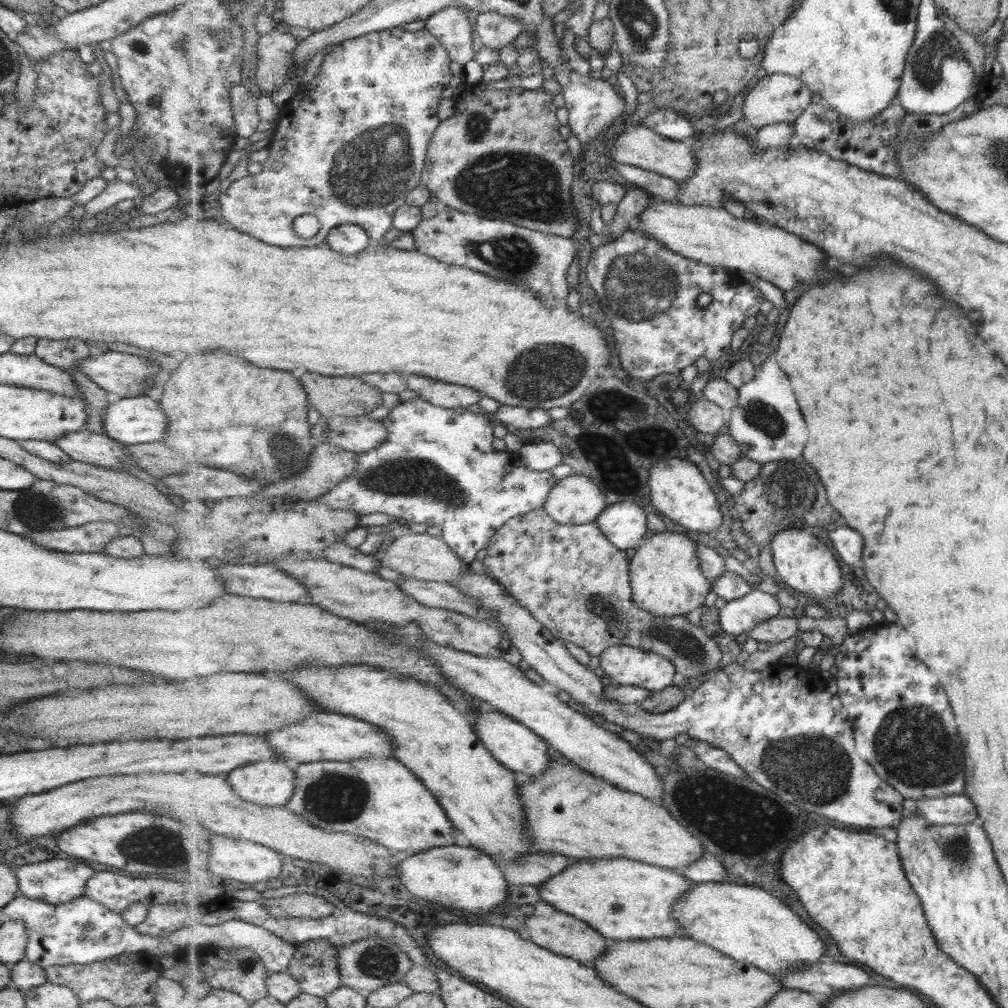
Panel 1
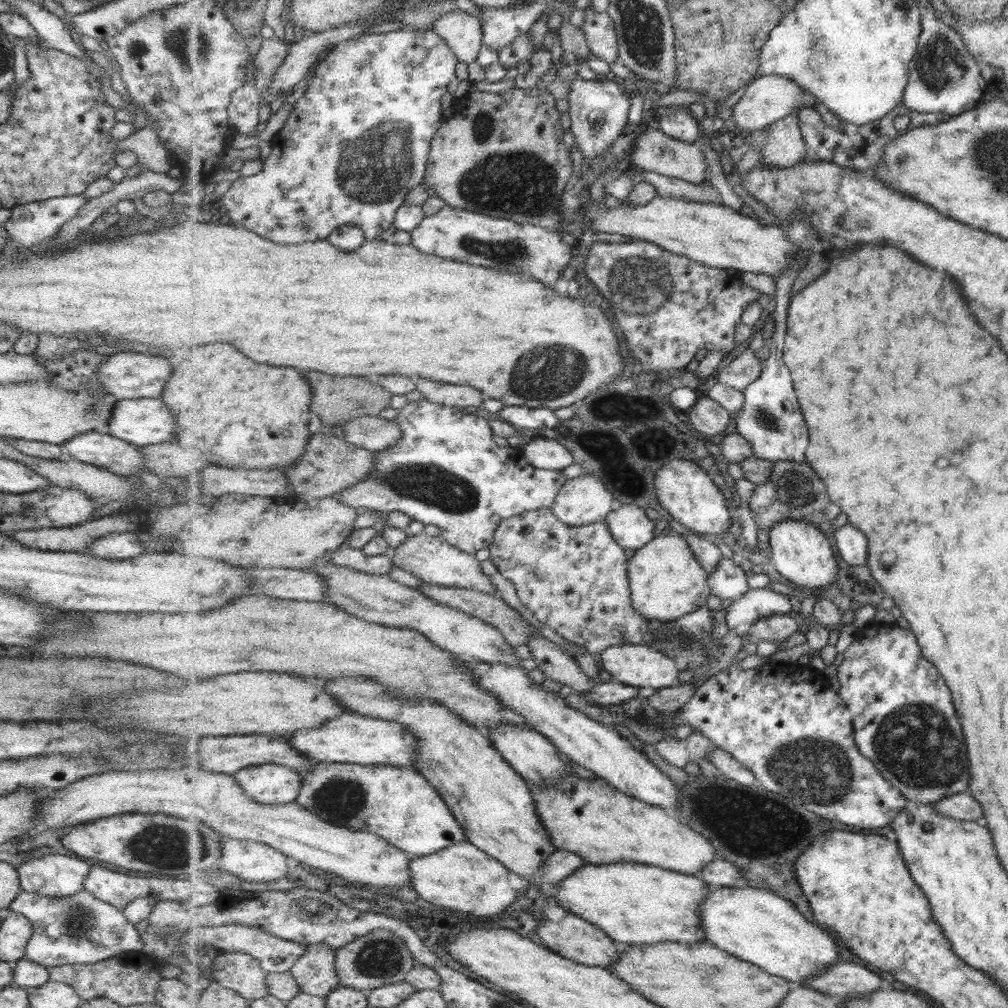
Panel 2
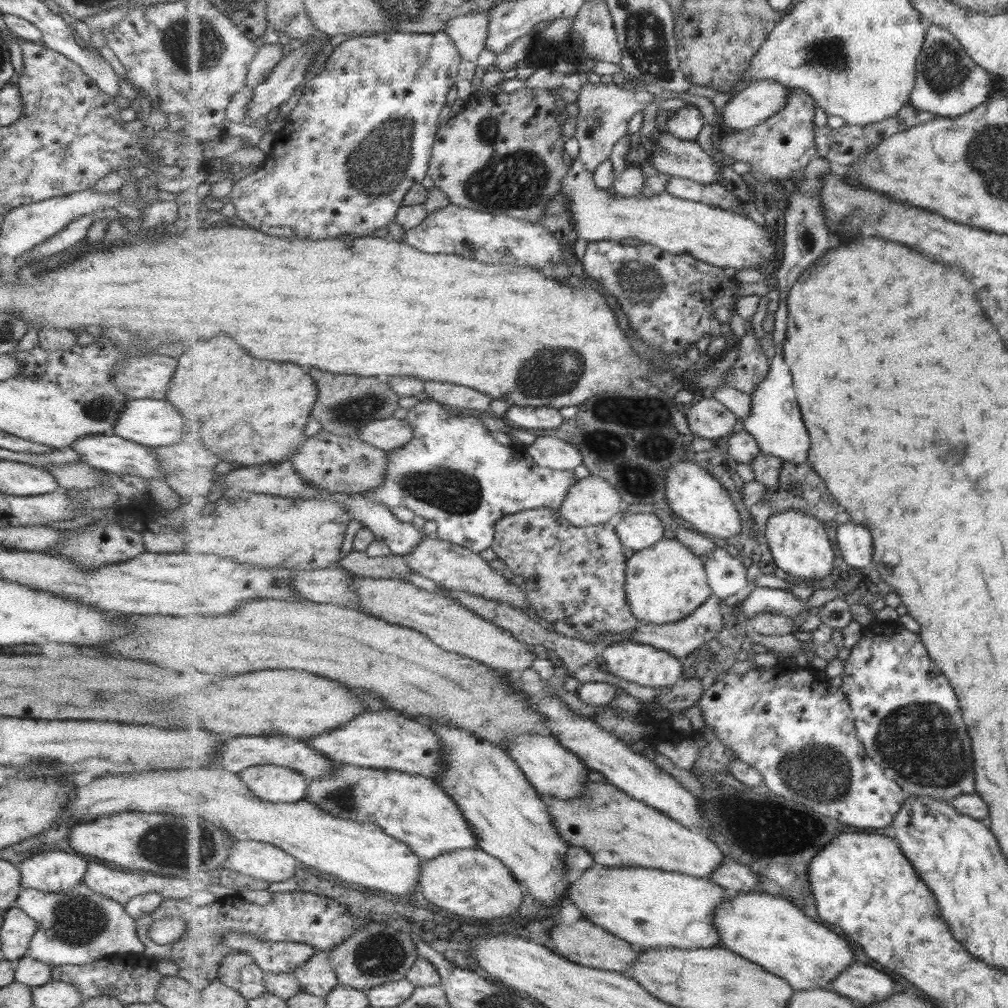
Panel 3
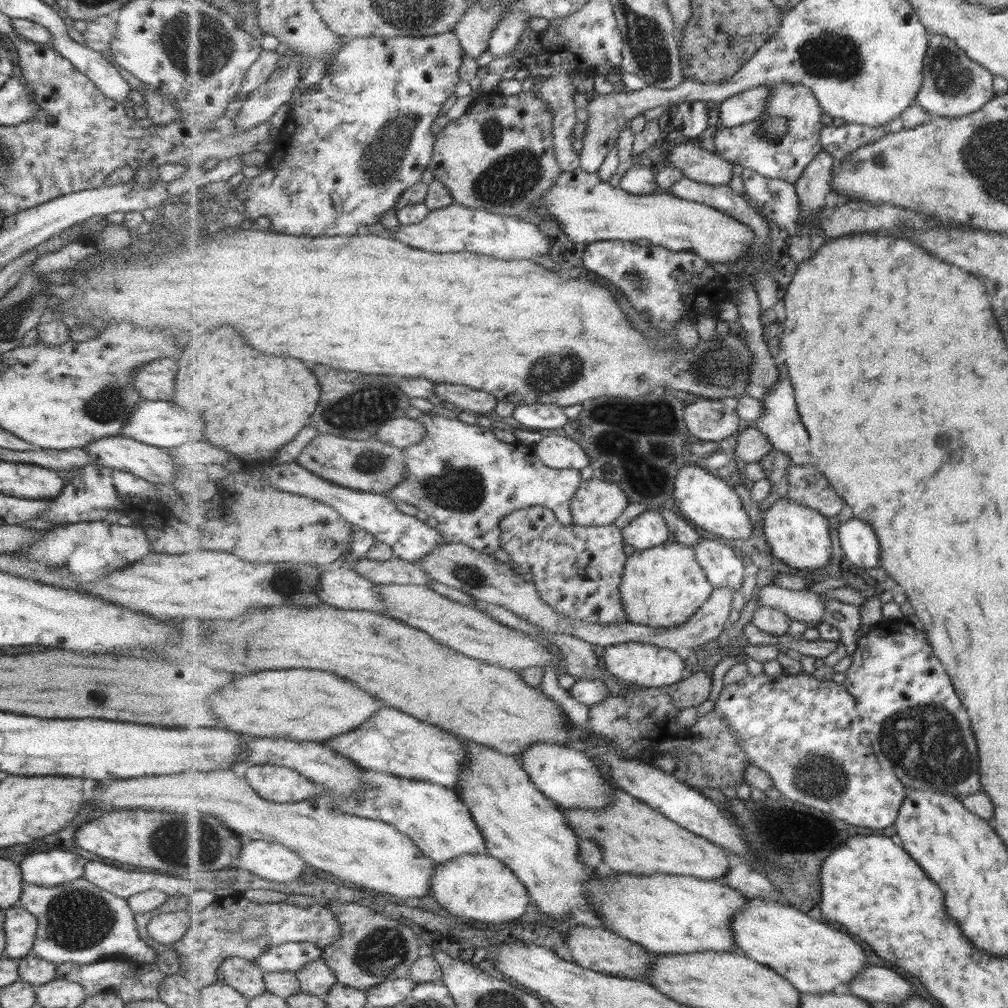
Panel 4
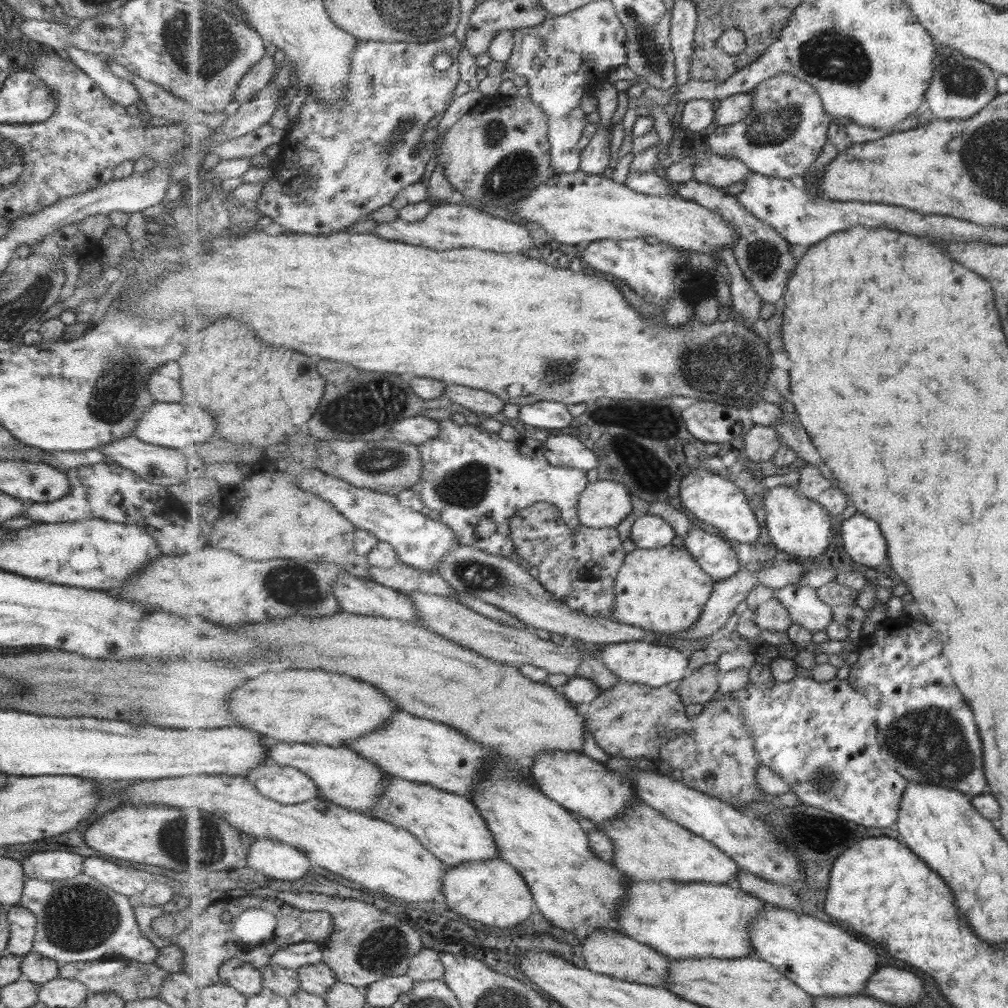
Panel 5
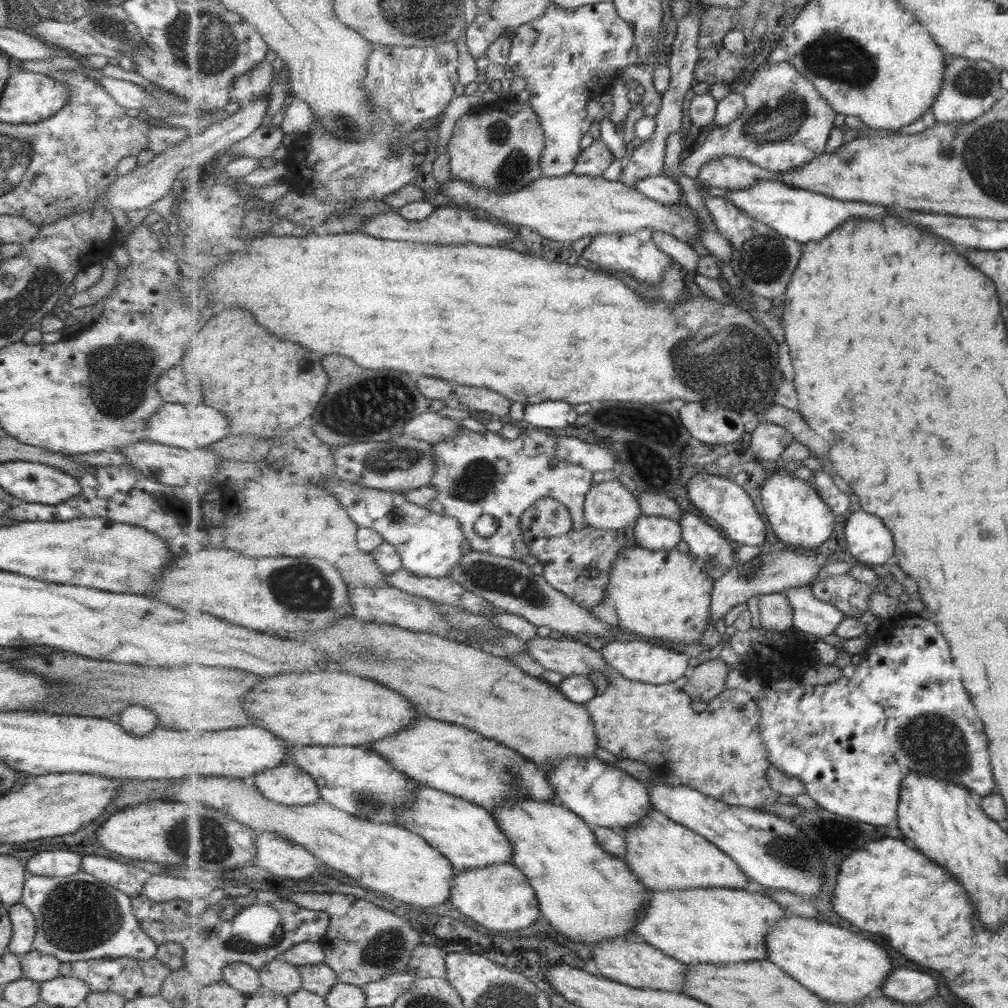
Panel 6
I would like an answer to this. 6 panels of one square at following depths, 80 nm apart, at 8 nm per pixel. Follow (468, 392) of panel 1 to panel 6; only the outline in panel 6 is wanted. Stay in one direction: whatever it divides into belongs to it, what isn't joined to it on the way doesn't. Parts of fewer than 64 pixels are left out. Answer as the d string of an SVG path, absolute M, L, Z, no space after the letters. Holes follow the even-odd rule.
M454 384L454 395L458 402L474 409L493 415L507 416L512 400L494 390L477 386Z

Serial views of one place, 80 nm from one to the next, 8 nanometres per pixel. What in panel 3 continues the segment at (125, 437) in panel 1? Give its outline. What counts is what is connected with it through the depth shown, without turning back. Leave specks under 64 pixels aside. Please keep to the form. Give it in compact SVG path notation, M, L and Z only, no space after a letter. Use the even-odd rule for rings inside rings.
M152 398L127 399L120 410L110 433L119 438L127 439L135 444L145 447L164 447L178 443L180 440L190 440L185 434L185 422L177 410L171 408L165 400L153 400Z

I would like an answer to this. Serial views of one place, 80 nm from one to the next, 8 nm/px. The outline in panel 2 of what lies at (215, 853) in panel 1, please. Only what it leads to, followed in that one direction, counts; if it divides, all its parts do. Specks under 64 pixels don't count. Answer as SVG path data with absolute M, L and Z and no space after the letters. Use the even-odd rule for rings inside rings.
M225 838L222 842L221 866L249 882L271 882L283 878L289 870L283 851L262 842Z

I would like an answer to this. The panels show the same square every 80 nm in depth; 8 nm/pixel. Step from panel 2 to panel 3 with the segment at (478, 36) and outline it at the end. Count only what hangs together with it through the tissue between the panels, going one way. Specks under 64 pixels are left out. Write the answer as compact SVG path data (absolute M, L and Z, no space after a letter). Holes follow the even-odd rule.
M474 11L449 22L445 33L455 40L463 60L477 63L489 38L489 11Z

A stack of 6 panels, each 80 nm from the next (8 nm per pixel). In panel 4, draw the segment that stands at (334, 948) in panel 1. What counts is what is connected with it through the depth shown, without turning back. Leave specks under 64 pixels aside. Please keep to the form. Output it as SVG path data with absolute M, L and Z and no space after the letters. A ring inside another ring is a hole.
M321 957L305 965L302 970L298 971L298 980L301 984L302 991L305 993L319 996L326 1000L331 989L337 985L338 978L326 960Z

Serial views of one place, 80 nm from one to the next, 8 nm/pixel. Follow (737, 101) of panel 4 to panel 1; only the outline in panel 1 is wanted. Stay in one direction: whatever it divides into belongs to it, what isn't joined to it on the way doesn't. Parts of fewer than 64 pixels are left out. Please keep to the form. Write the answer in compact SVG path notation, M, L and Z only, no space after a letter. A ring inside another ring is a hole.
M766 74L761 80L754 81L744 100L742 111L744 122L751 132L777 122L793 123L812 103L813 92L799 78L789 74Z

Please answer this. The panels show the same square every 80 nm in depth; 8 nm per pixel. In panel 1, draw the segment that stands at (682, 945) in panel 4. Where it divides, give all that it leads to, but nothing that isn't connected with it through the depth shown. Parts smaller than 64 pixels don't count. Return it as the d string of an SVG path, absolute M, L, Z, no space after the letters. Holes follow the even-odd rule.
M627 857L577 858L574 865L539 885L536 898L590 923L609 940L689 937L674 916L674 906L693 886L694 881L677 870Z

